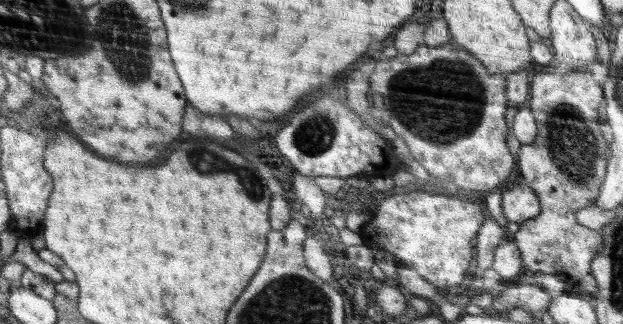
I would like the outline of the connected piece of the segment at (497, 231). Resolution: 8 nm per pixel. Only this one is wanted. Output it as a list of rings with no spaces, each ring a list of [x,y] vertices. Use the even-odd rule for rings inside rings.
[[[491,216],[479,229],[476,248],[480,254],[476,257],[476,274],[480,278],[486,269],[492,267],[494,251],[502,245],[510,235],[505,227],[500,226]]]

